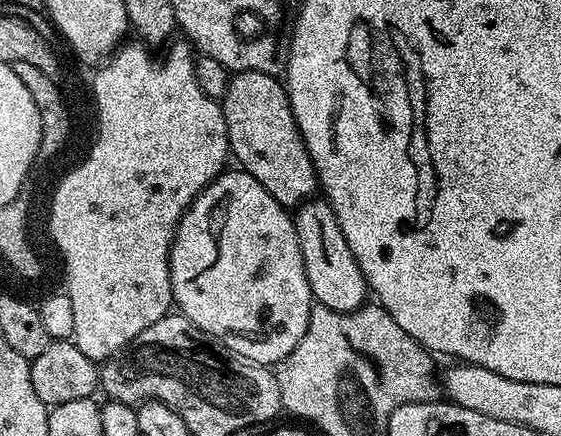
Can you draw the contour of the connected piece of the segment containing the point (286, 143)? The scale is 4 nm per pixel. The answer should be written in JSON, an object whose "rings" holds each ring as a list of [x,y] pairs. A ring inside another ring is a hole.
{"rings":[[[236,72],[221,103],[234,163],[236,160],[242,171],[257,178],[257,182],[288,210],[312,199],[317,192],[315,167],[293,118],[284,81],[260,72]]]}

